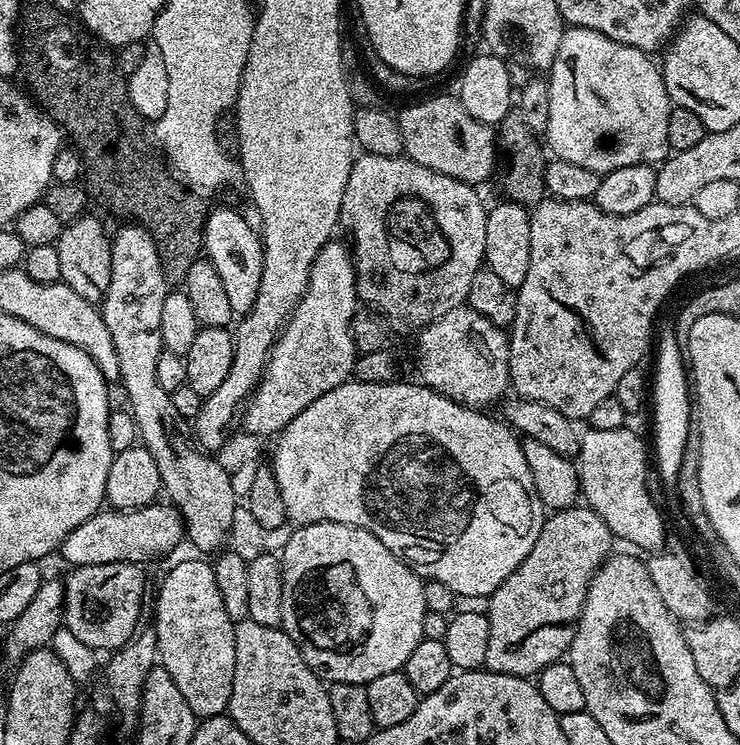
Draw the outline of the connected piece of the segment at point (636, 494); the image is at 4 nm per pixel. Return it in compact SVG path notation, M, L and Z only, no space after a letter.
M628 426L618 430L588 428L581 435L580 450L574 460L578 465L582 496L587 507L593 508L602 518L602 522L606 522L606 526L617 541L625 540L636 548L660 550L665 547L665 513L661 505L656 505L648 493L649 449L647 447L644 449L643 438L638 433L631 432L630 428Z

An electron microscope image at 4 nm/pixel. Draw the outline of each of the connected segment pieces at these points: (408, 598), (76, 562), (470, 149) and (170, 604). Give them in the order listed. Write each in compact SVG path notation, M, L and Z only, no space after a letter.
M322 522L321 524L306 524L295 529L290 542L286 543L282 559L282 627L289 638L298 646L302 658L309 668L316 671L316 675L325 681L337 684L338 682L350 682L351 684L368 685L374 678L382 678L382 674L399 672L403 669L406 658L414 651L414 646L424 639L422 622L424 614L428 611L426 599L423 598L423 586L425 581L417 576L409 564L399 560L374 534L370 534L361 528L355 528L349 524L338 522Z
M153 502L147 504L144 508L133 508L131 510L101 510L94 513L82 526L70 530L70 534L60 545L59 555L64 555L64 560L72 568L81 568L82 566L102 566L106 562L130 562L131 564L143 565L144 560L152 560L155 556L164 556L167 552L172 552L179 546L180 540L185 539L186 529L184 519L180 516L175 506L171 503Z
M432 96L429 100L420 100L417 104L412 104L409 108L404 108L401 112L398 112L396 116L398 122L398 130L402 134L402 146L404 147L403 155L408 159L418 162L418 166L426 166L430 170L438 170L438 174L446 174L446 178L454 178L455 180L461 180L467 184L473 186L480 186L483 180L493 179L494 173L498 168L498 136L494 131L493 125L483 124L478 122L474 118L470 118L470 114L466 114L466 110L460 105L459 99L453 98L452 100L448 96Z
M207 559L180 560L164 576L156 592L156 655L159 667L174 678L182 698L186 698L190 710L198 718L223 716L230 702L230 690L234 686L234 630L236 625L226 614L222 594L218 594L218 582L214 582L214 570Z

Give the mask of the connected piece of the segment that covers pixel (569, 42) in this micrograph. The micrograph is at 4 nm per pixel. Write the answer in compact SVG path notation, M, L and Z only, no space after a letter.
M565 27L558 54L554 54L554 62L546 76L550 90L546 144L551 155L601 174L618 170L618 166L659 165L670 152L666 126L674 105L664 85L663 71L657 61L655 64L652 60L655 59L649 53L614 42L614 38L606 38L606 34L598 30Z

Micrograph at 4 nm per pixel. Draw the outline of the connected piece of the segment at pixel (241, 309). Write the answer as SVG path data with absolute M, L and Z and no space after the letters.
M216 208L207 213L204 222L202 248L206 259L218 270L222 287L226 290L230 310L233 314L247 314L258 298L258 286L262 282L262 262L264 242L259 231L248 225L244 216L239 216L232 208Z

